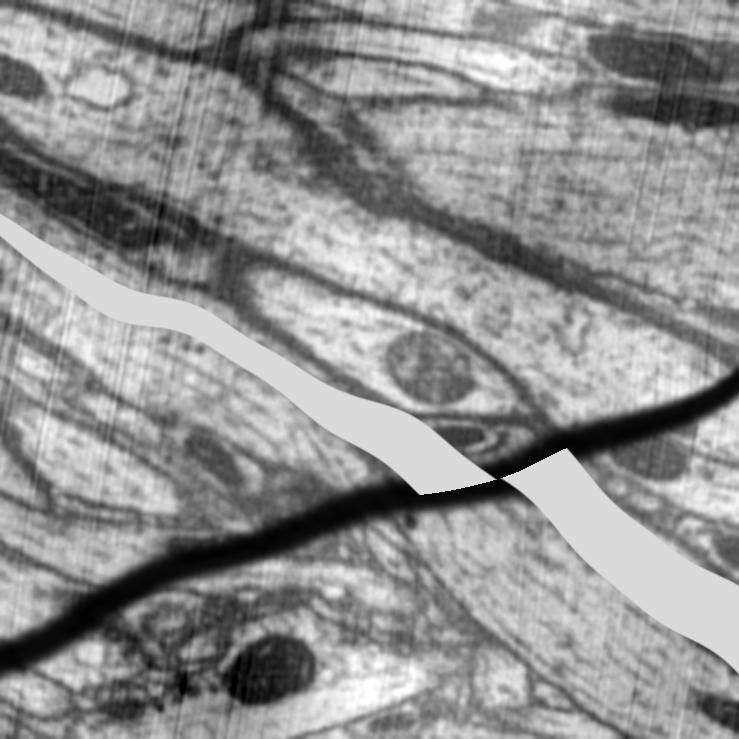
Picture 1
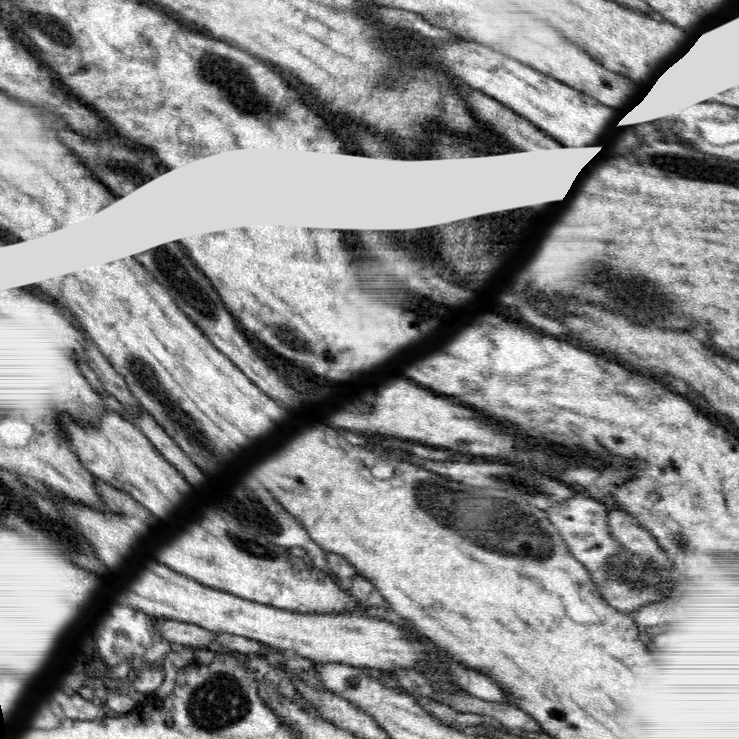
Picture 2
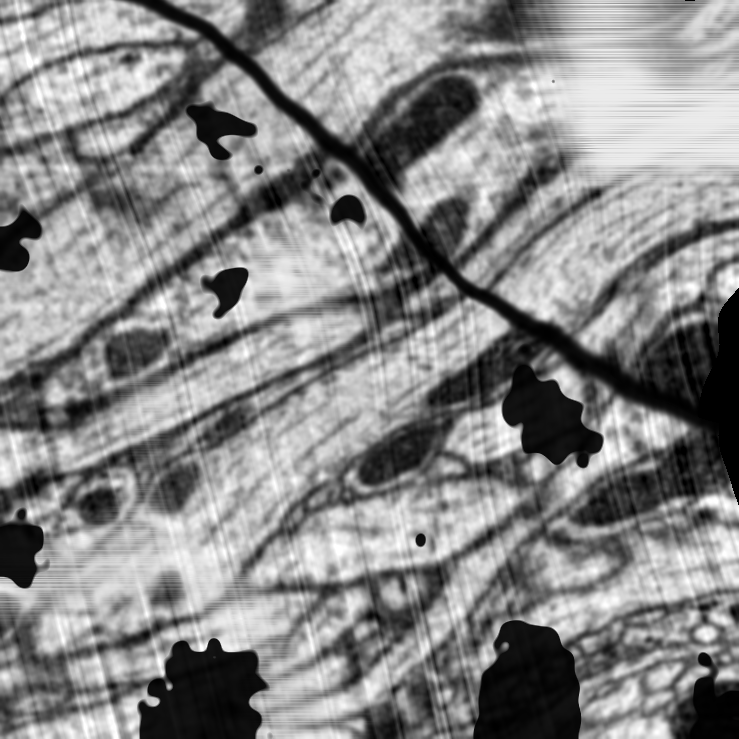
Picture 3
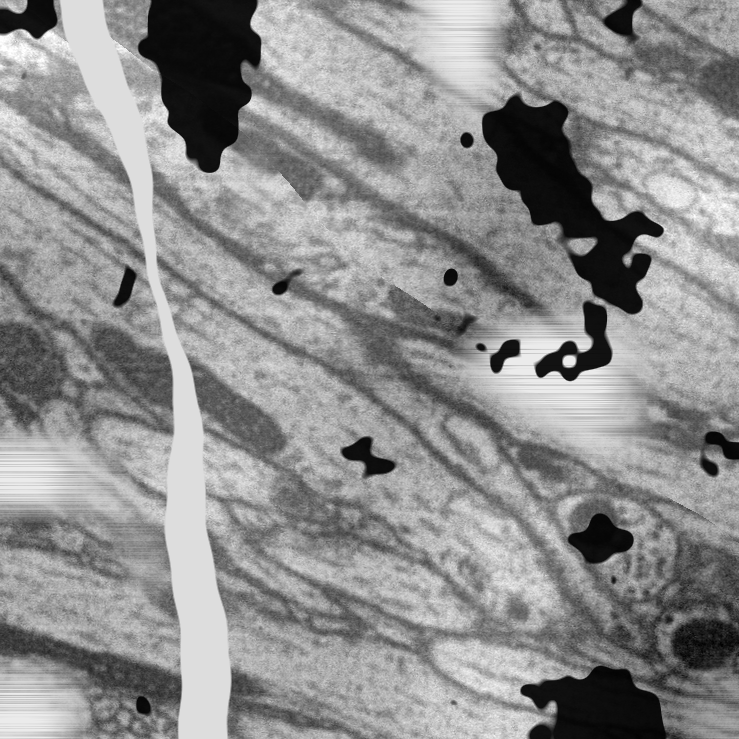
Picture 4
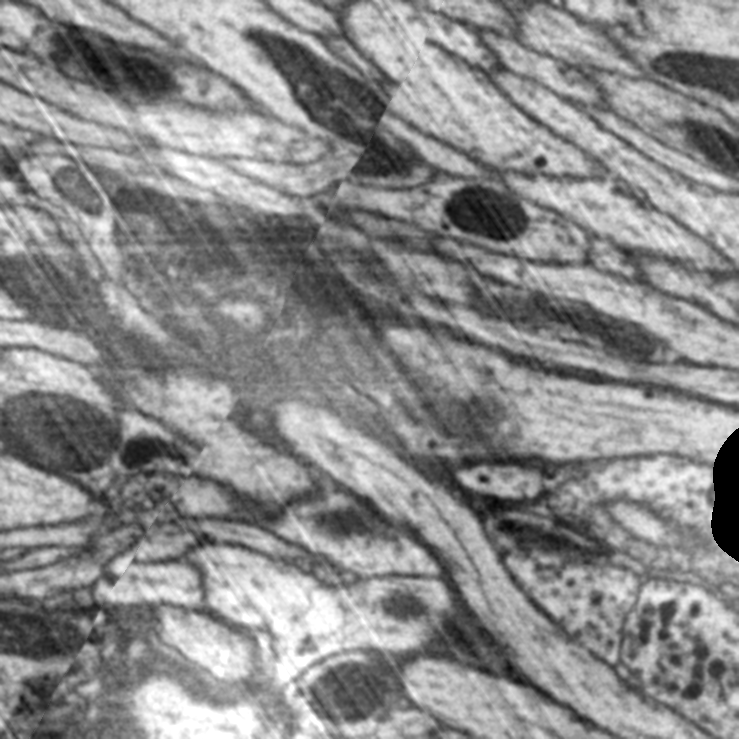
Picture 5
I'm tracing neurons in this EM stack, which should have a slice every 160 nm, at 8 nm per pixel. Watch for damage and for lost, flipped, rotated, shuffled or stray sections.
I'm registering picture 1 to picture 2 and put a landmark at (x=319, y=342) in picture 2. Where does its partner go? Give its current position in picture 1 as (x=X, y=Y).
(x=320, y=246)

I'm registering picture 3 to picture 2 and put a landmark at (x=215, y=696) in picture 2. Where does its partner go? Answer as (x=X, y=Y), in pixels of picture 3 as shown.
(x=424, y=690)

